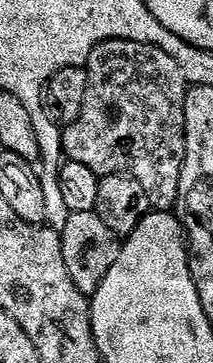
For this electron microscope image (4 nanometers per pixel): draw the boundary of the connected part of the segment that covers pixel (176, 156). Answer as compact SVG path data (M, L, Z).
M107 39L105 43L99 43L90 53L86 64L88 73L88 84L86 85L86 101L78 121L67 124L63 128L64 154L71 162L78 165L86 165L98 176L106 175L132 175L146 189L146 197L150 197L152 211L172 211L181 202L180 198L180 178L184 168L184 158L186 157L186 121L184 120L184 106L189 88L184 81L184 74L180 72L180 66L162 49L154 45L146 45L138 41L126 41L125 39Z

